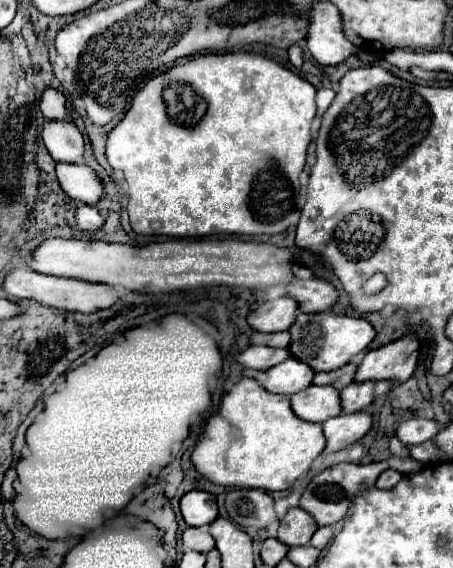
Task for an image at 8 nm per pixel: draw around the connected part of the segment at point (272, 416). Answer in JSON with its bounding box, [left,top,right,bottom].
[192,378,324,490]

